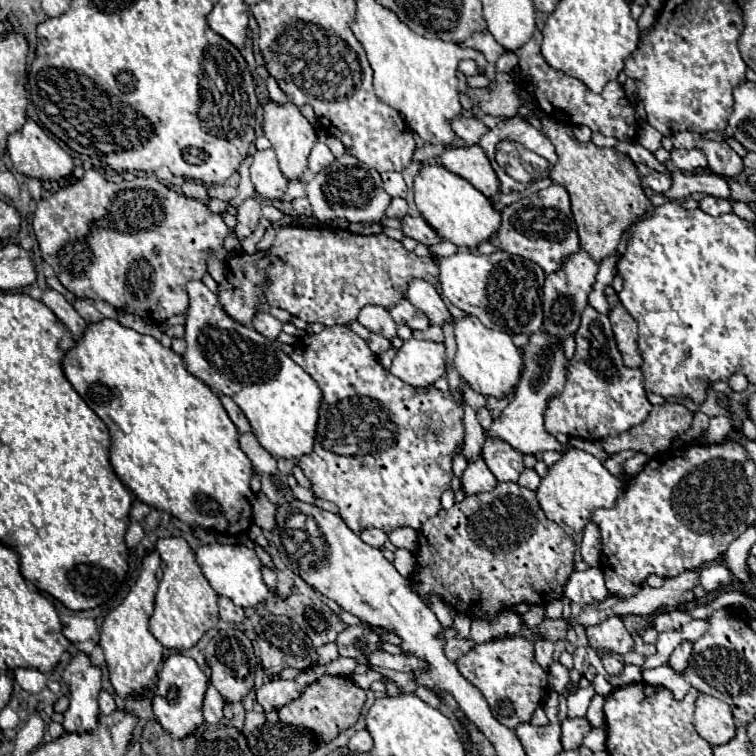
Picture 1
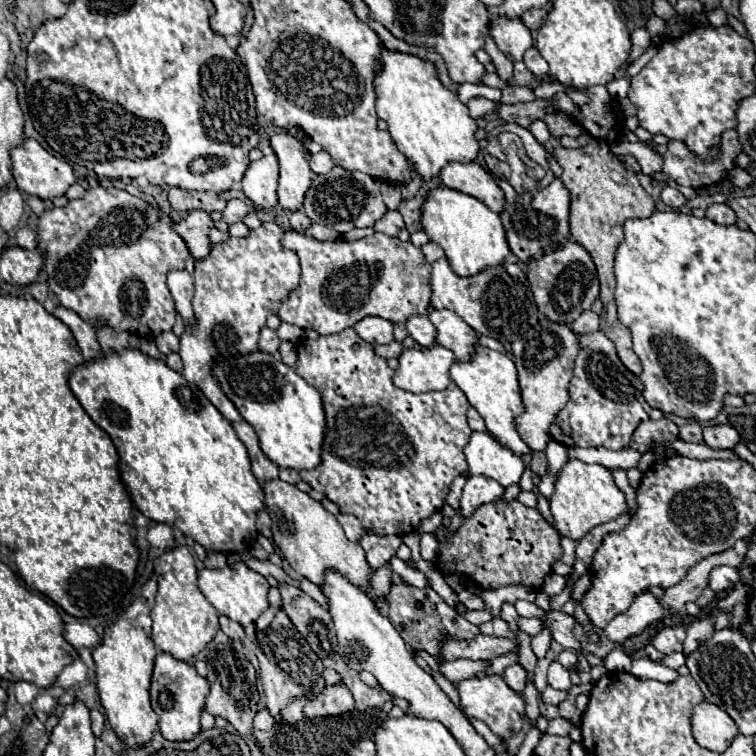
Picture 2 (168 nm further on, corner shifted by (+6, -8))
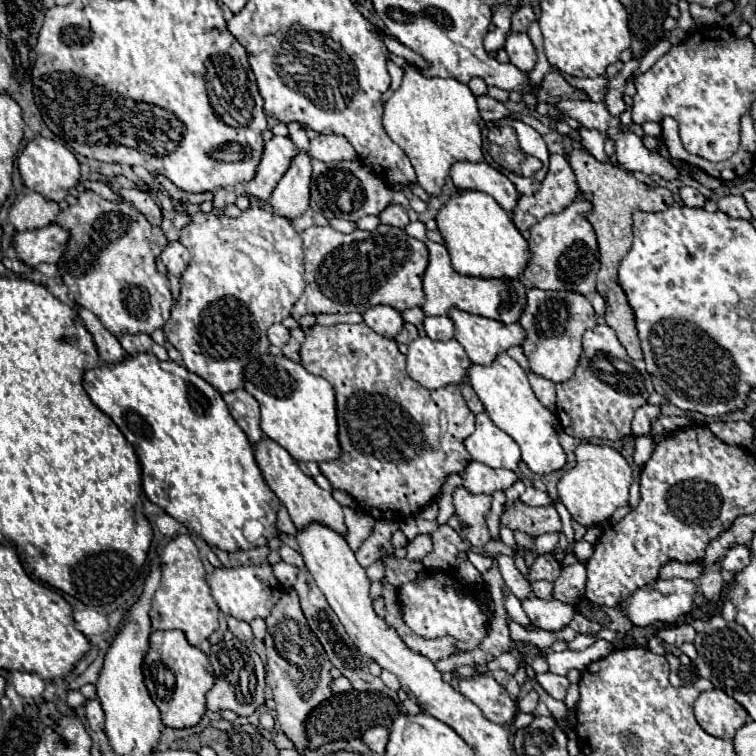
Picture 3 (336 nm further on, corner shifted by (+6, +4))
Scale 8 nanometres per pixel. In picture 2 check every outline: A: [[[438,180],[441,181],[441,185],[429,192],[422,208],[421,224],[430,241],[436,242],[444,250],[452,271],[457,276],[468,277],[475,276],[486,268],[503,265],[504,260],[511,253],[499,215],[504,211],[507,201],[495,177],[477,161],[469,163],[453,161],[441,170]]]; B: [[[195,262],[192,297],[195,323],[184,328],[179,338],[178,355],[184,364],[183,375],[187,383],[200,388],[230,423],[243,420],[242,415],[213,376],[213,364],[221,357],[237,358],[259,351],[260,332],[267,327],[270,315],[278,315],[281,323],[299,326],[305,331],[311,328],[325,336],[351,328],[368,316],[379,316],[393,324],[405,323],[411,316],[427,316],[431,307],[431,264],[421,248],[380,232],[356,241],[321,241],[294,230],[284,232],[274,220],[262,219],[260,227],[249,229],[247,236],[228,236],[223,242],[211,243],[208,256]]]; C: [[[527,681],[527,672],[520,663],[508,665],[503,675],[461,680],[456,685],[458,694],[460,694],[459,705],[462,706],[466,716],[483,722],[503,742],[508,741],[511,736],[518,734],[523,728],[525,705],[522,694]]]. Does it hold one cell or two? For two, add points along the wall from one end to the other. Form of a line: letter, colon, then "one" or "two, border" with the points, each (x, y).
A: two, border (441, 185), (443, 184), (476, 197), (498, 214)
B: two, border (285, 232), (281, 243), (297, 255), (300, 276), (297, 287), (278, 308), (278, 314)
C: two, border (503, 675), (503, 680), (521, 697)

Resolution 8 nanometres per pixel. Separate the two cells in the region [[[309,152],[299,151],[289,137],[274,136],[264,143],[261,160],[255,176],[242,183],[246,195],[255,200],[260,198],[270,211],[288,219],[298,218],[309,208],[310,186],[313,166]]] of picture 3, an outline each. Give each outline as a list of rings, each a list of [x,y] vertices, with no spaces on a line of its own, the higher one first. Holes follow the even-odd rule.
[[[274,136],[265,142],[255,176],[242,183],[246,195],[254,200],[256,196],[262,200],[260,203],[266,203],[298,151],[289,137]]]
[[[298,151],[288,170],[266,202],[270,211],[288,219],[298,218],[309,208],[313,166],[309,152]]]

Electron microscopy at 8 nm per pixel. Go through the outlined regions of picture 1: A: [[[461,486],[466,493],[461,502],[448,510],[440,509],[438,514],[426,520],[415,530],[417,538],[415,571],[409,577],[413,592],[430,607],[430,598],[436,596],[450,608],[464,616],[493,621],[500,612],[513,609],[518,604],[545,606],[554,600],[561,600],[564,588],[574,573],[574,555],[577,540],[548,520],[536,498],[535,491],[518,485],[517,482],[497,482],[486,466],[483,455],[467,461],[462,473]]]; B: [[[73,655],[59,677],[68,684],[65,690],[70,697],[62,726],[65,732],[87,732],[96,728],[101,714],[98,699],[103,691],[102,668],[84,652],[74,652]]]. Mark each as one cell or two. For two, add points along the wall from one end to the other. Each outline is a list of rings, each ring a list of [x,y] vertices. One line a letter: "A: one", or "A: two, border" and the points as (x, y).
A: two, border (498, 482), (491, 490), (466, 495)
B: one

